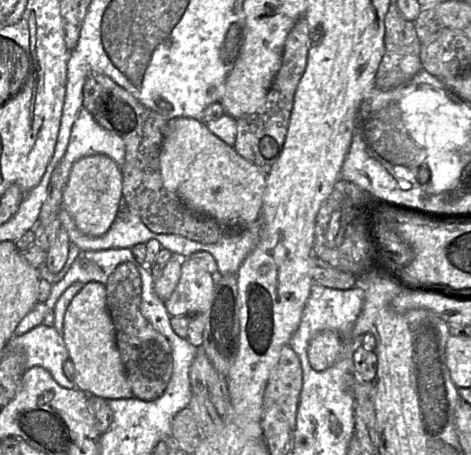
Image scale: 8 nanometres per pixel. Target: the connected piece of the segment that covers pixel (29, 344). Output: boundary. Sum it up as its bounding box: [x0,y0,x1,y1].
[6,324,77,389]

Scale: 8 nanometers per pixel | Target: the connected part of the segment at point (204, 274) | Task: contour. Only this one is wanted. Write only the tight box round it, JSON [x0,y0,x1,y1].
[164,257,215,316]

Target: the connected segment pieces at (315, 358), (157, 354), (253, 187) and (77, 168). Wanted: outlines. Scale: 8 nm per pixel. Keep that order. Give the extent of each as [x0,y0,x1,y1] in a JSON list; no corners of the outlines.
[[308,331,344,371],[105,263,173,402],[160,117,266,230],[63,154,123,237]]

